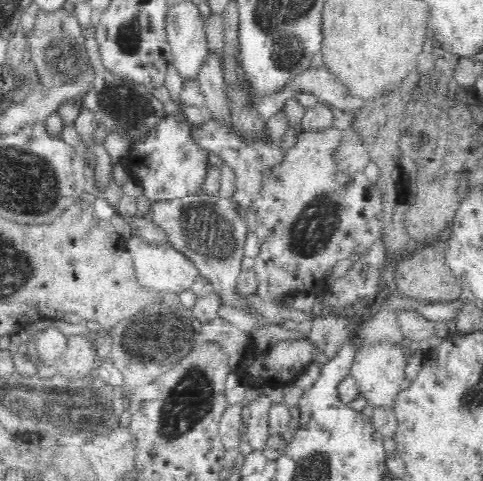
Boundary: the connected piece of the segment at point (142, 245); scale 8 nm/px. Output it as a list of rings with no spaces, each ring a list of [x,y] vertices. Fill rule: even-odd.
[[[130,235],[126,243],[123,243],[126,251],[134,258],[138,280],[142,286],[150,286],[154,290],[170,290],[170,292],[182,292],[186,290],[194,278],[198,276],[199,268],[184,251],[170,244],[147,244],[140,237]]]

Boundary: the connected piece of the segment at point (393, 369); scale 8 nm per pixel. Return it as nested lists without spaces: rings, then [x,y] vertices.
[[[388,343],[359,344],[355,349],[354,358],[350,362],[349,375],[354,379],[358,394],[366,399],[367,404],[376,407],[392,407],[397,394],[405,386],[404,368],[405,350]]]

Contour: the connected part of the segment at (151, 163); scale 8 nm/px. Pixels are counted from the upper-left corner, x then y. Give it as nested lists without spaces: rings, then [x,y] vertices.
[[[168,115],[158,128],[142,140],[130,145],[129,156],[132,158],[130,168],[134,172],[138,187],[150,200],[165,198],[166,200],[193,197],[202,191],[201,186],[206,177],[208,150],[200,148],[190,134],[187,117]]]

